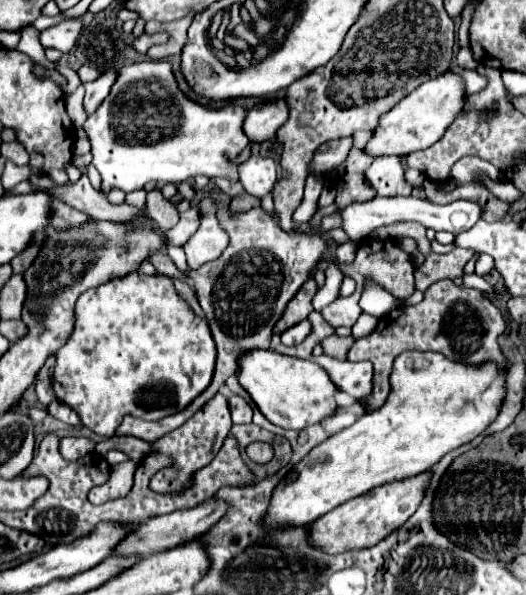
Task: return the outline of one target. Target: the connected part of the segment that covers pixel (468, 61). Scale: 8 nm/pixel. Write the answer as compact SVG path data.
M470 46L460 48L455 61L458 65L469 69L475 69L479 65L479 62L473 56Z

